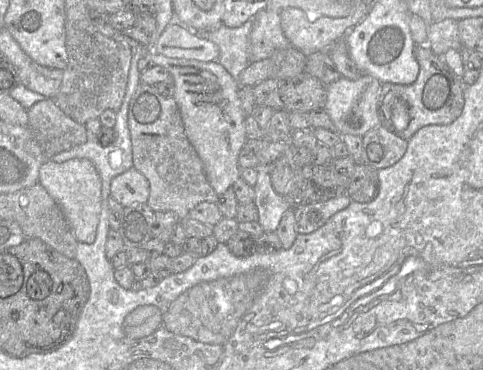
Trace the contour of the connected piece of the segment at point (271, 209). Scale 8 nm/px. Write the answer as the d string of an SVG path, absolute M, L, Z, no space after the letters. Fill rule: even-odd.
M258 170L254 188L254 203L258 209L258 223L264 232L276 232L282 216L290 209L285 197L273 188L270 173Z

